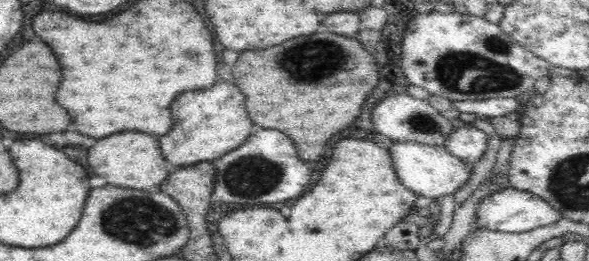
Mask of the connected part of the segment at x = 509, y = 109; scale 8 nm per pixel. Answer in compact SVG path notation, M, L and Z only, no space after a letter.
M518 96L514 98L491 98L477 101L453 101L452 104L460 113L475 114L477 118L488 117L508 119L516 115L518 108Z

